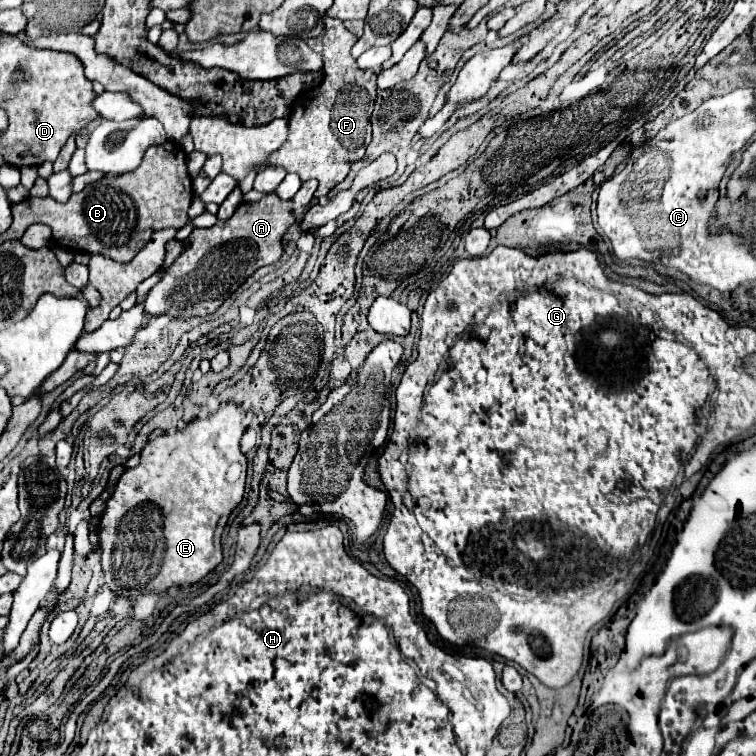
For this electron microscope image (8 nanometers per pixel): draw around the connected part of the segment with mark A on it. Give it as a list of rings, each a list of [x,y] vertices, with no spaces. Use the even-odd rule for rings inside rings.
[[[269,167],[255,179],[255,191],[263,193],[263,199],[257,203],[241,203],[229,221],[217,221],[209,229],[193,229],[187,243],[189,247],[175,259],[175,263],[167,269],[163,279],[147,293],[145,313],[147,315],[163,315],[171,313],[177,317],[205,317],[215,313],[215,309],[231,295],[231,291],[241,285],[247,277],[251,277],[263,265],[275,265],[283,255],[283,235],[295,225],[301,215],[307,211],[313,193],[317,189],[317,181],[305,181],[293,199],[283,201],[277,197],[277,187],[283,181],[285,171],[279,167]],[[193,275],[193,289],[183,289],[189,285],[189,277]],[[175,301],[185,305],[175,307]]]

